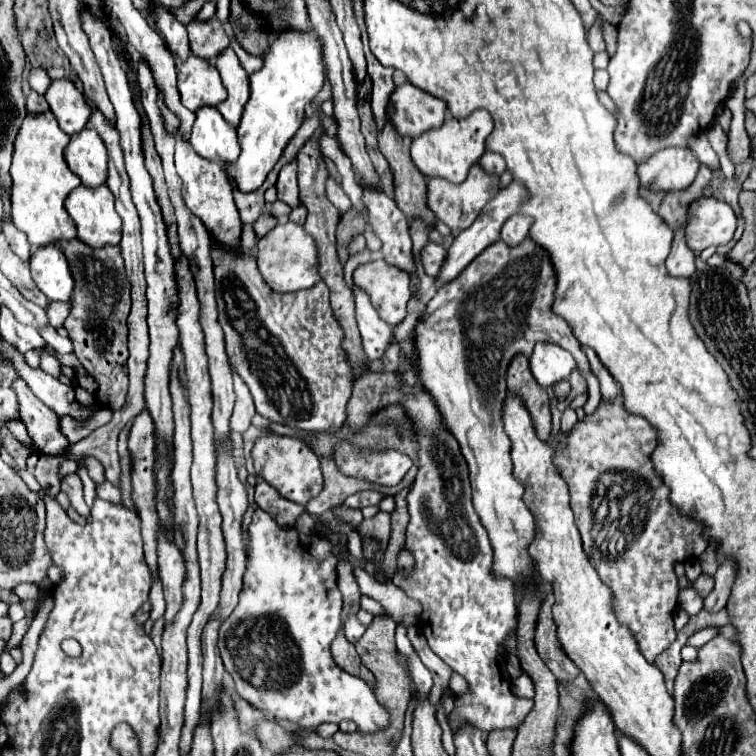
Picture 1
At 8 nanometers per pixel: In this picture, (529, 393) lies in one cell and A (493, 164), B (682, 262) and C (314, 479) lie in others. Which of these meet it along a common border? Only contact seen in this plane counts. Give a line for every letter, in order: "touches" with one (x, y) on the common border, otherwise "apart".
A: apart
B: apart
C: apart

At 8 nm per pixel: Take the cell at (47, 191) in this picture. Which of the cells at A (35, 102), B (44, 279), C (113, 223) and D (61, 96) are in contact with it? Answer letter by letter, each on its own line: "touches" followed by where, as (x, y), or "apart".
A: touches (38, 113)
B: touches (45, 245)
C: touches (69, 213)
D: touches (57, 123)

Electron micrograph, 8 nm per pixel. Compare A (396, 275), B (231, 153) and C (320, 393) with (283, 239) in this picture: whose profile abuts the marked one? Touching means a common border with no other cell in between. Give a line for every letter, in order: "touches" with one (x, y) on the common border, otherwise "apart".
A: apart
B: apart
C: touches (265, 280)

